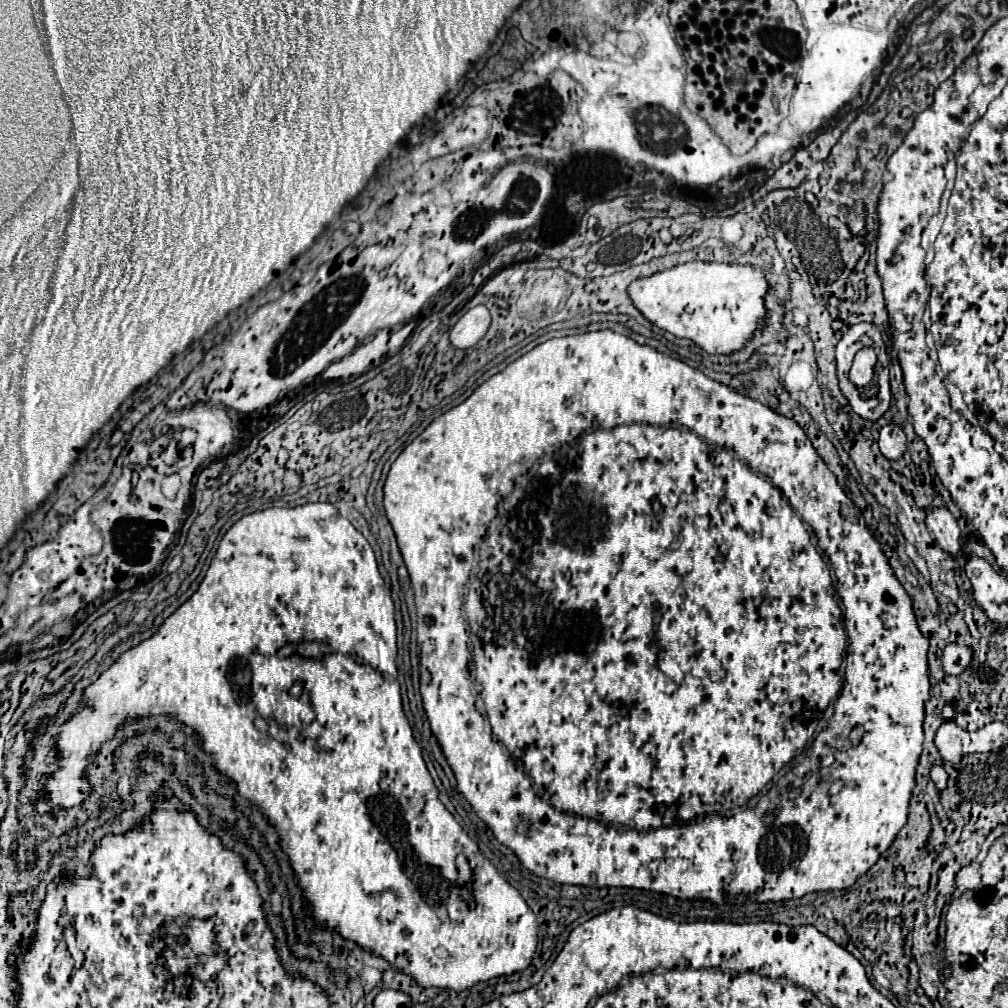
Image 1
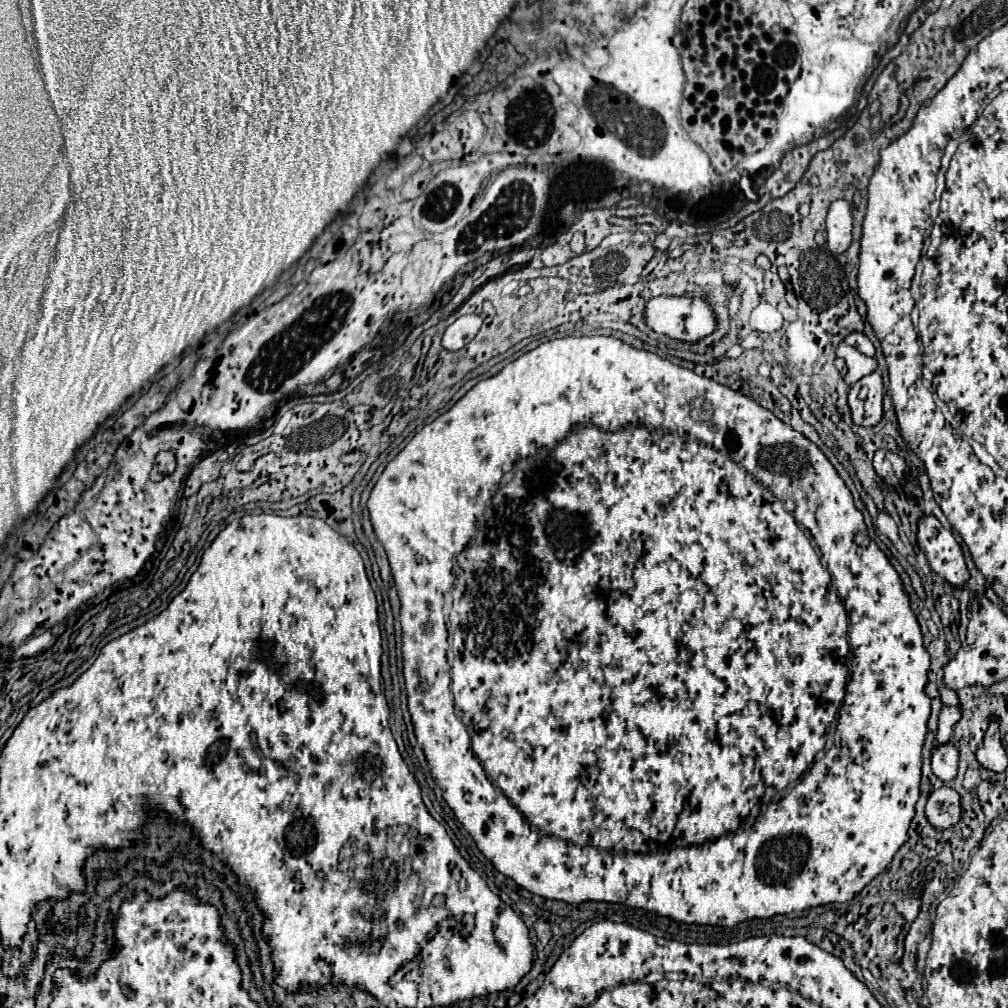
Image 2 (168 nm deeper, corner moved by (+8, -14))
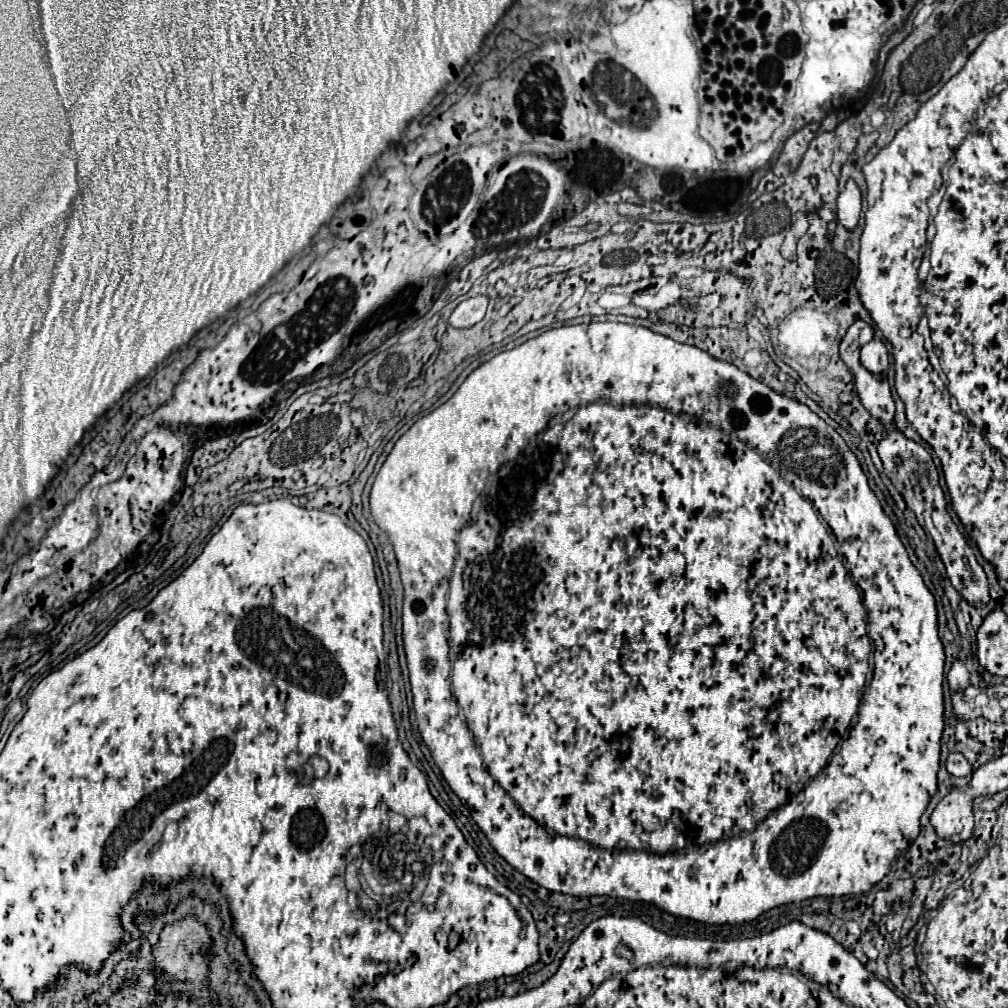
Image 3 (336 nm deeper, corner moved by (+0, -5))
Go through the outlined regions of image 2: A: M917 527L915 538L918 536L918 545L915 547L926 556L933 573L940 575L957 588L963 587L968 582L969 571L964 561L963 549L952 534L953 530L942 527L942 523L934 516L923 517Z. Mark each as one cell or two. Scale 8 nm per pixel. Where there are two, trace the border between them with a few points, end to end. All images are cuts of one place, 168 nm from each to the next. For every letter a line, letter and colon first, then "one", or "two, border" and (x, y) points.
A: one

